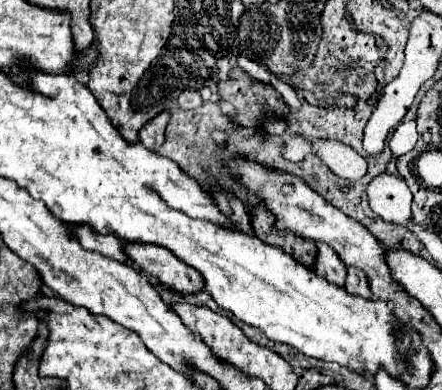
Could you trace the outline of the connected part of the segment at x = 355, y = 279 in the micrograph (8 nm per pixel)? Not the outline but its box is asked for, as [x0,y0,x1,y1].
[345,267,373,297]

